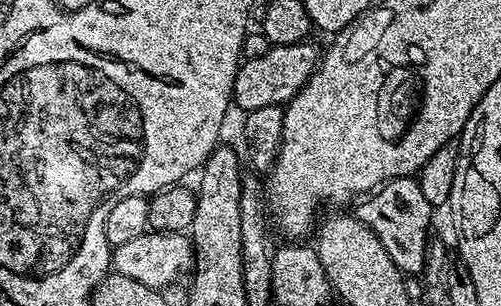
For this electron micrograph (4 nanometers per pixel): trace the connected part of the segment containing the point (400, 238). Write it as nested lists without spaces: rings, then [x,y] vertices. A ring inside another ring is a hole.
[[[405,176],[393,179],[378,188],[363,202],[365,203],[355,210],[355,215],[379,237],[379,241],[390,254],[396,267],[405,275],[420,274],[424,270],[425,257],[429,248],[429,229],[433,208],[423,196],[416,178]]]

